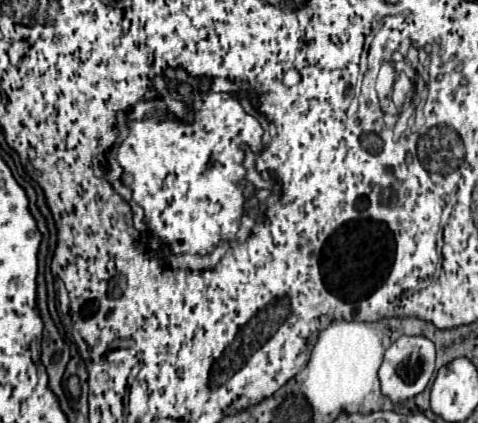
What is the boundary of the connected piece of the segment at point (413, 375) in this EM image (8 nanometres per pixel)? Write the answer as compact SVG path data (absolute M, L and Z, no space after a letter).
M400 336L384 354L384 362L380 366L380 382L382 382L382 392L396 404L396 402L404 402L410 400L412 396L420 394L428 380L432 378L434 372L434 358L436 358L436 350L432 340L428 340L426 336Z

